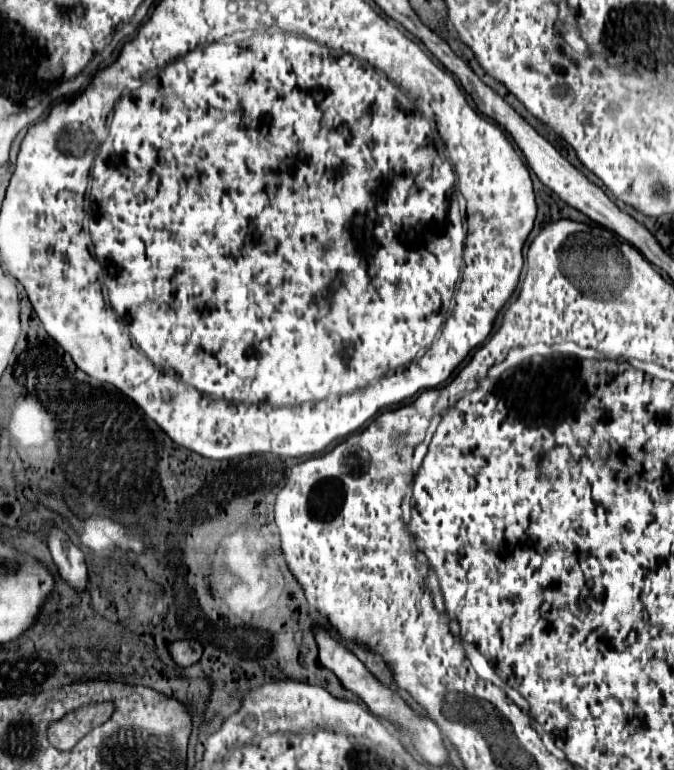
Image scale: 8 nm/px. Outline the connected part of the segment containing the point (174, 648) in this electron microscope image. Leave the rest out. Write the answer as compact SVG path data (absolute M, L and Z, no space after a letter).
M175 641L169 645L169 655L179 667L189 667L201 659L203 647L197 641Z

